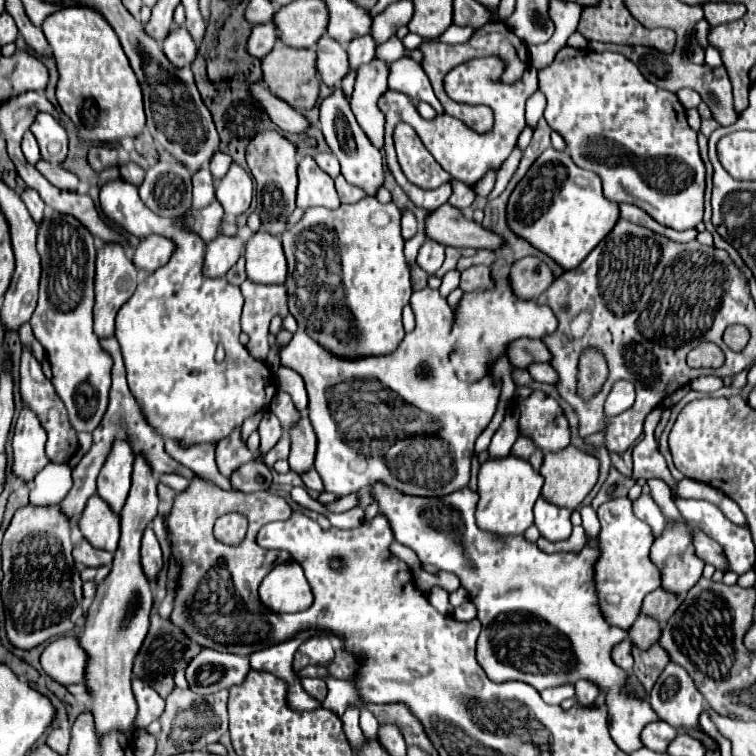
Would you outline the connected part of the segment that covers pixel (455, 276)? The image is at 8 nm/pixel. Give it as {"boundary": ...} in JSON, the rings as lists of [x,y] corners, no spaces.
{"boundary":[[[449,271],[445,277],[443,277],[443,283],[439,287],[439,293],[443,297],[447,297],[451,291],[455,291],[459,287],[459,271]]]}

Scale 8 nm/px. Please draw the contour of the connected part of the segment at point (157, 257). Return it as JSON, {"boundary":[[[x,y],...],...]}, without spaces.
{"boundary":[[[151,235],[137,245],[135,255],[133,255],[133,265],[137,265],[139,271],[153,273],[155,269],[159,269],[167,263],[167,257],[171,255],[171,249],[175,249],[171,245],[171,241],[167,241],[165,237]]]}

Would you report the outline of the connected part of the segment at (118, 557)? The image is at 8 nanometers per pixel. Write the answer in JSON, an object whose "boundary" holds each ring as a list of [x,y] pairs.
{"boundary":[[[135,457],[133,463],[133,485],[127,503],[121,511],[121,537],[119,547],[113,555],[111,573],[99,583],[97,595],[87,611],[85,631],[79,637],[81,647],[91,657],[87,663],[87,687],[93,697],[93,717],[99,733],[109,729],[131,729],[137,713],[137,703],[131,693],[131,665],[143,637],[147,635],[149,611],[151,611],[151,587],[139,565],[139,545],[143,531],[155,519],[159,505],[157,479],[151,475],[149,465],[143,457]]]}

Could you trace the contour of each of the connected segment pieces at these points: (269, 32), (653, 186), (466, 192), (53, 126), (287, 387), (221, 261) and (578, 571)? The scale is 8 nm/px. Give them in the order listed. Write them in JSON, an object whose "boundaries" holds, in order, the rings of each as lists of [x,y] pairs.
{"boundaries":[[[[267,23],[267,25],[255,25],[251,29],[251,35],[247,39],[247,53],[251,53],[251,57],[265,57],[273,45],[275,45],[277,37],[275,37],[275,25]]],[[[559,49],[555,59],[539,69],[539,91],[547,97],[543,117],[549,127],[557,131],[569,149],[573,163],[589,169],[601,177],[603,195],[615,203],[629,203],[641,207],[657,223],[683,231],[703,221],[705,195],[705,167],[699,157],[697,133],[687,125],[685,109],[675,93],[659,89],[647,81],[635,63],[625,55],[589,49]]],[[[449,179],[449,183],[451,183],[451,187],[453,187],[453,193],[451,193],[451,197],[449,197],[449,205],[455,205],[457,209],[465,211],[465,209],[473,203],[475,193],[471,191],[471,187],[467,187],[465,183],[461,183],[461,181],[457,181],[457,179]]],[[[39,113],[31,125],[31,133],[41,147],[41,157],[45,161],[61,163],[67,157],[67,133],[53,115]]],[[[280,366],[275,373],[275,383],[277,383],[277,389],[291,395],[297,409],[301,409],[301,411],[307,409],[307,391],[305,391],[303,379],[301,379],[301,375],[297,371]]],[[[219,235],[207,243],[203,273],[207,277],[223,277],[231,265],[235,265],[243,253],[245,241],[239,235]]],[[[377,481],[371,485],[371,497],[379,505],[379,515],[389,521],[389,527],[399,543],[411,547],[421,563],[455,573],[461,579],[461,587],[467,589],[471,603],[479,609],[481,635],[477,639],[477,661],[483,665],[483,671],[491,681],[523,681],[537,691],[559,685],[575,685],[579,679],[591,681],[605,695],[609,709],[609,731],[619,749],[631,755],[643,747],[639,739],[641,729],[651,721],[659,721],[659,717],[645,699],[627,689],[629,673],[617,667],[611,659],[613,647],[623,641],[627,633],[615,625],[609,625],[599,611],[599,599],[593,583],[593,565],[597,559],[595,543],[589,543],[581,553],[547,555],[539,551],[535,543],[527,543],[523,537],[499,541],[475,525],[475,505],[479,495],[469,487],[443,497],[415,497]]]]}

